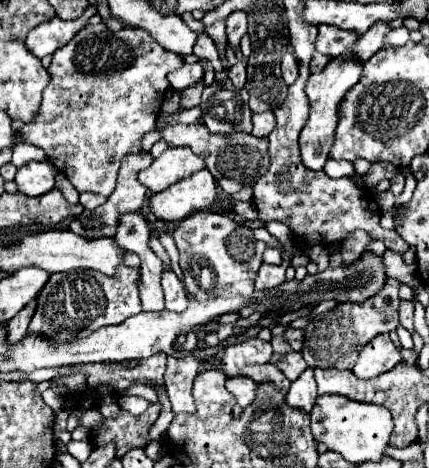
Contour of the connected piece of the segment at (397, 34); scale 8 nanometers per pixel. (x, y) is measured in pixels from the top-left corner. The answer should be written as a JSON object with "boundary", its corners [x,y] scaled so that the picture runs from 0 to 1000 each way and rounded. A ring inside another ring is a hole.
{"boundary":[[[942,56],[914,62],[897,79],[893,103],[944,96],[956,83],[953,73],[956,66]]]}

